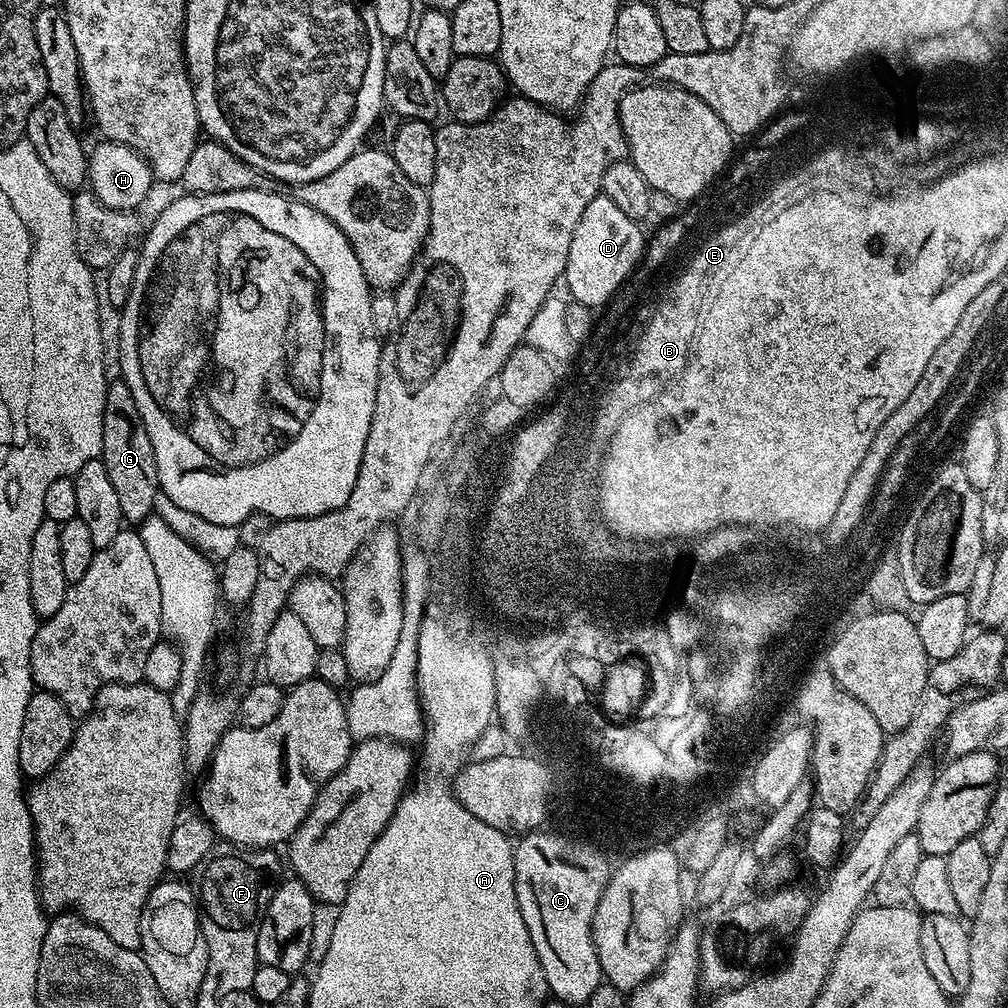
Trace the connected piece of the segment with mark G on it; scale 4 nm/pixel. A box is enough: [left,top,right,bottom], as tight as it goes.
[100,378,161,526]

